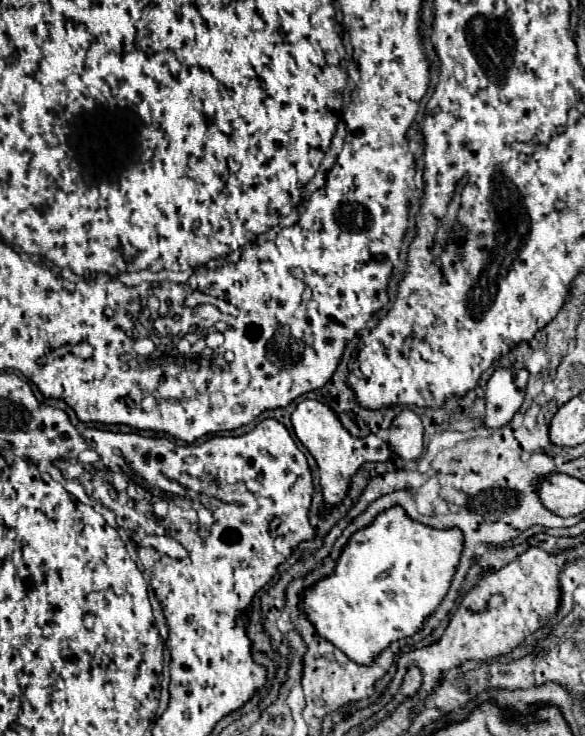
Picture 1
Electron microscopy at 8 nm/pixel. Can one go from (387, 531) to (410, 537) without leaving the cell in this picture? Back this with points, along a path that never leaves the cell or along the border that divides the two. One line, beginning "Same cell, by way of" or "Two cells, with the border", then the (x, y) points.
Same cell, by way of (395, 543)

